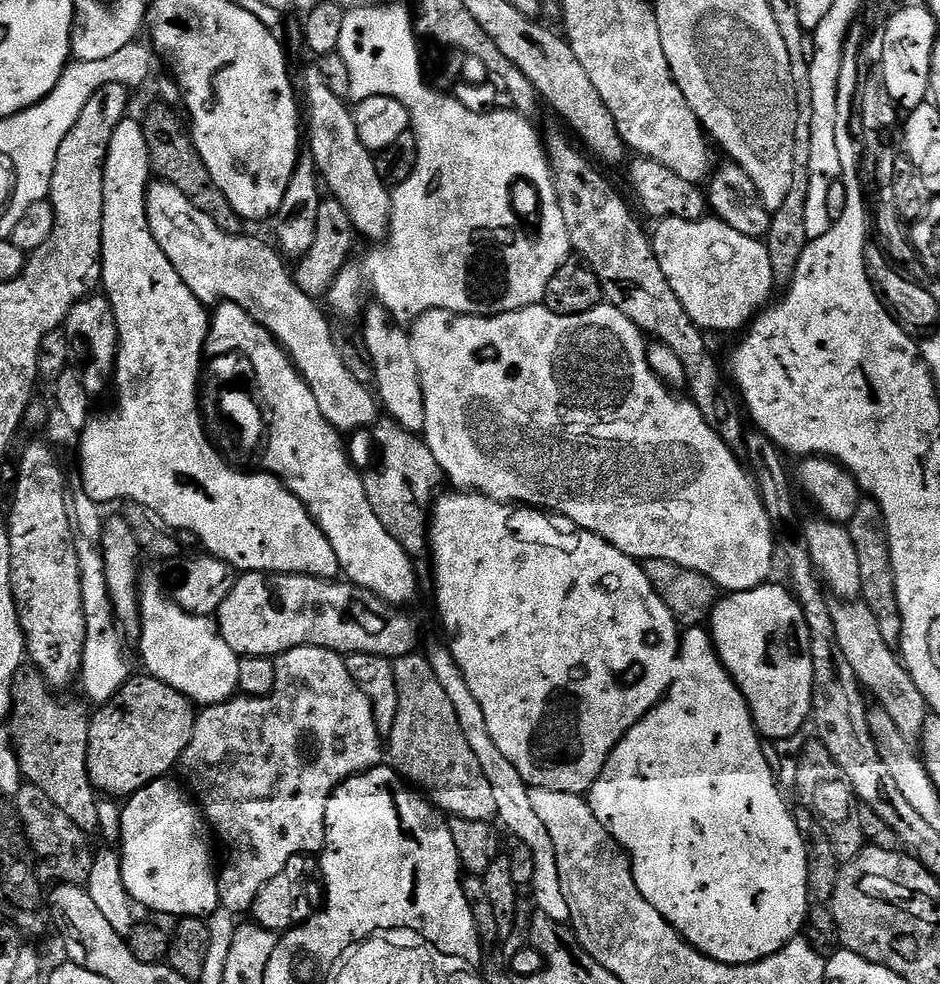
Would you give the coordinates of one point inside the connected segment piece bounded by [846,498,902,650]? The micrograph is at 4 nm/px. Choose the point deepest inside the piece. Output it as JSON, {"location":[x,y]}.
{"location":[868,527]}

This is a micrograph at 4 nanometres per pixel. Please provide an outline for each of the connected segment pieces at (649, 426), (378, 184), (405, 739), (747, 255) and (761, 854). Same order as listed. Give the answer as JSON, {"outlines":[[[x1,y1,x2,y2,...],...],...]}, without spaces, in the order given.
{"outlines":[[[602,302,597,308,591,308,589,312,583,312,577,316,559,316,550,311,550,309,545,308,543,303,531,304,530,307,523,308,517,312,507,312,497,316,456,316,446,310,430,310,414,321,410,328,410,335,412,337,412,349,414,350,414,362,418,366,418,374,422,382,422,398,426,398,426,426,424,427,422,438,430,446,430,454,434,454,434,458,438,462,441,473,446,477,447,483,449,480,452,486,457,489,478,492,482,496,489,496,492,500,500,501,501,504,527,506,537,510,547,510,552,514,561,512,566,519,573,520,576,523,573,525,577,529,596,533,606,542,613,544,618,550,622,550,622,554,632,557,637,562,662,558,666,562,674,562,683,568,698,570,698,574,706,574,706,578,714,581,717,589,723,590,728,594,745,592,751,588,756,588,771,577,768,575,773,574,774,533,772,523,766,514,760,492,756,489,749,469,742,463,741,457,733,454,730,446,726,446,726,442,722,442,722,438,718,438,718,434,714,434,714,430,710,430,710,426,706,426,706,418,702,418,698,406,692,403,691,399,683,398,684,400,679,400,678,397,672,396,673,389,653,374,652,367,648,361,646,337,638,326,634,326,634,322,630,322,630,318,626,318,626,314,622,314,622,310,618,310,614,305,607,302]],[[312,66,304,72,302,108,306,113,306,148,312,153,316,171,323,187,330,191,331,199,337,200,349,215,352,227,361,237,380,242,388,235,388,214,392,211,390,189,378,178,376,156,368,151,358,138,358,126,354,126,353,109,330,94,322,82,319,67]],[[421,653,404,655,393,661,398,691,398,718,386,738,386,760,409,785,415,786,441,813,471,820,497,819,498,805,490,786,432,664]],[[671,216,655,227,650,239,658,266,686,314,705,333,739,333,773,299,770,254,763,239,738,234,723,219,682,220]],[[704,626,690,628,681,635,676,677,668,687,668,693,620,739,618,746,614,746,602,774,586,794,590,810,594,810,594,818,598,818,602,826,606,826,608,833,628,853,632,862,632,877,638,890,642,890,642,898,646,898,646,902,650,902,650,906,654,906,654,910,658,910,658,914,666,918,668,925,691,948,696,948,704,956,723,964,753,964,770,954,778,954,782,946,797,939,805,931,808,921,808,851,796,825,793,809,788,809,788,804,784,801,785,793,778,783,777,773,762,754,761,739,756,723,752,721,746,698,740,693,739,686,732,681,732,675,724,669,720,655,716,653,711,631]]]}

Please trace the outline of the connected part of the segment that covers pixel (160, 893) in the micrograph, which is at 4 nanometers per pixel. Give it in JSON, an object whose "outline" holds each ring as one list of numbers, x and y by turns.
{"outline":[[167,779,156,780,150,786,138,790,133,796,127,797,125,804,128,805,123,805,118,837,119,843,124,843,118,848,122,862,122,882,141,909,149,908,152,912,161,912,164,916,176,916,175,918,208,918,220,907,216,881,218,868,217,865,212,865,214,836,195,799,179,783,168,783]]}

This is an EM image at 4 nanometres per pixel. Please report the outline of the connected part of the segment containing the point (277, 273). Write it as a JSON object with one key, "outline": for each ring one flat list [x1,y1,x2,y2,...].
{"outline":[[159,178,153,179,148,186,146,218,150,222,150,234,154,234,154,242,158,242,162,254,170,258,170,266,178,270,178,278,186,282,186,286,197,296,201,304,205,306,212,306,217,302,236,304,251,314,280,343,280,347,291,358,292,365,299,370,301,378,310,386,314,398,318,400,318,410,322,410,326,422,330,422,344,434,354,431,355,428,368,430,377,423,377,397,369,389,368,393,356,381,355,374,348,369,347,362,340,357,340,352,336,349,332,328,328,325,323,310,316,305,319,303,296,285,293,273,287,268,289,265,285,257,271,243,263,244,252,236,222,231,209,216,202,214,202,210,195,208,176,186,167,184]]}

